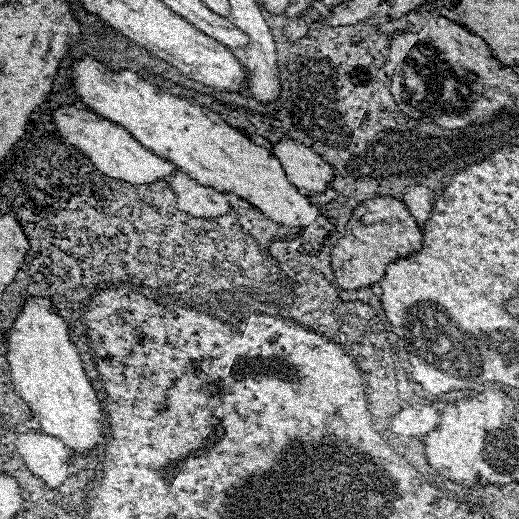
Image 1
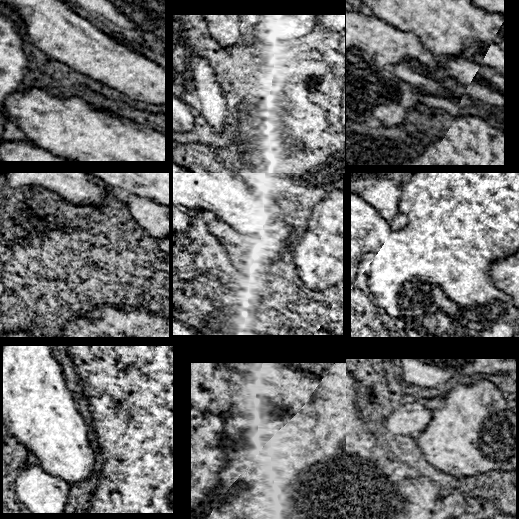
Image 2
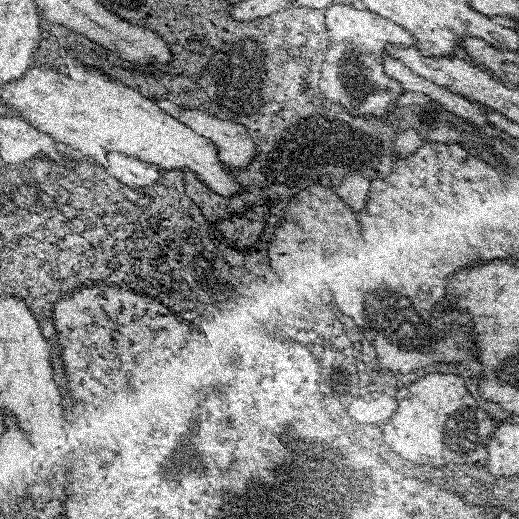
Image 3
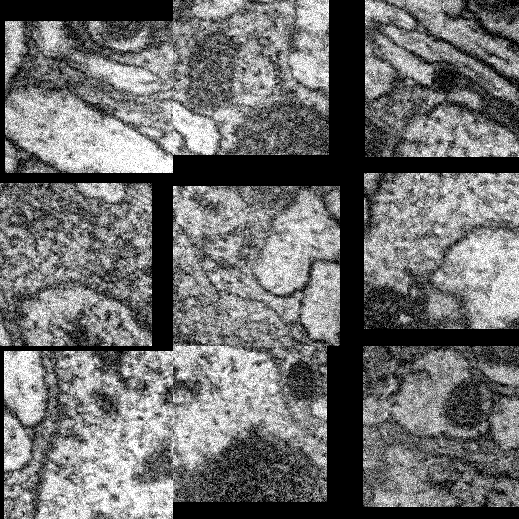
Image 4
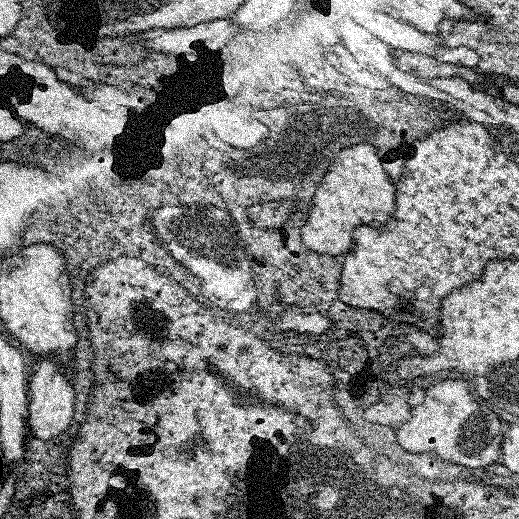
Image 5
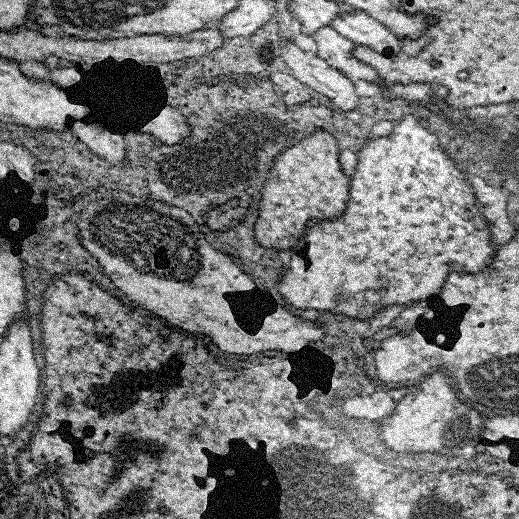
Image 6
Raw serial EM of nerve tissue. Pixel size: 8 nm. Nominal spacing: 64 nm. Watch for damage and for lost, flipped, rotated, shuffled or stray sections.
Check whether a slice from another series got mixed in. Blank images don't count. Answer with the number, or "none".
none

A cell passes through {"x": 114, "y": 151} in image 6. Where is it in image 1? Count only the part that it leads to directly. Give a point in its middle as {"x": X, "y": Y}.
{"x": 201, "y": 202}

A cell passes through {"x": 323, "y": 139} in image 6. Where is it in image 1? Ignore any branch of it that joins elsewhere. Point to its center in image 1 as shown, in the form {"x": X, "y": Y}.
{"x": 381, "y": 231}

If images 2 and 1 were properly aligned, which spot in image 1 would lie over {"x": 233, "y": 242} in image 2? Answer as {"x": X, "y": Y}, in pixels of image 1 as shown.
{"x": 261, "y": 224}

